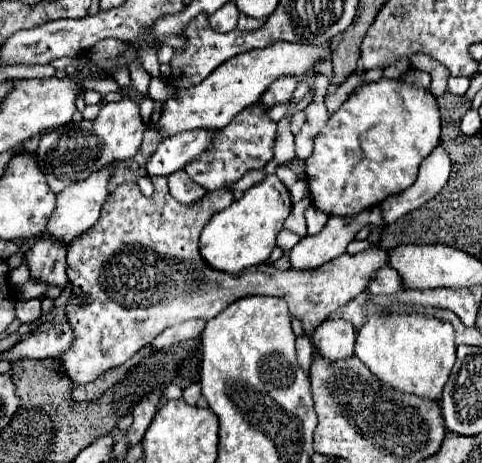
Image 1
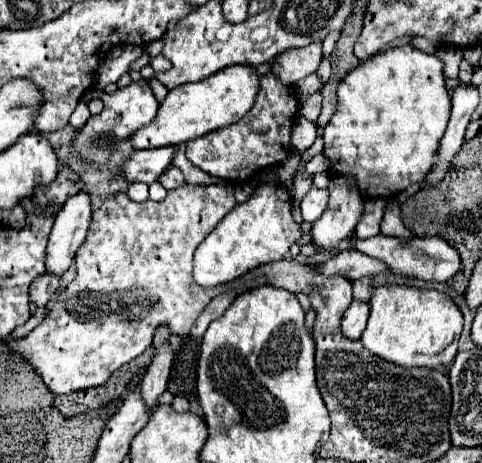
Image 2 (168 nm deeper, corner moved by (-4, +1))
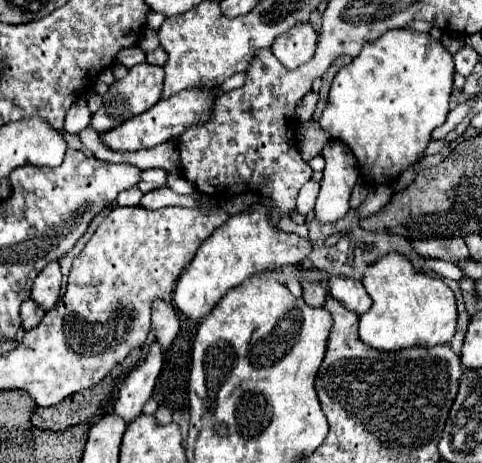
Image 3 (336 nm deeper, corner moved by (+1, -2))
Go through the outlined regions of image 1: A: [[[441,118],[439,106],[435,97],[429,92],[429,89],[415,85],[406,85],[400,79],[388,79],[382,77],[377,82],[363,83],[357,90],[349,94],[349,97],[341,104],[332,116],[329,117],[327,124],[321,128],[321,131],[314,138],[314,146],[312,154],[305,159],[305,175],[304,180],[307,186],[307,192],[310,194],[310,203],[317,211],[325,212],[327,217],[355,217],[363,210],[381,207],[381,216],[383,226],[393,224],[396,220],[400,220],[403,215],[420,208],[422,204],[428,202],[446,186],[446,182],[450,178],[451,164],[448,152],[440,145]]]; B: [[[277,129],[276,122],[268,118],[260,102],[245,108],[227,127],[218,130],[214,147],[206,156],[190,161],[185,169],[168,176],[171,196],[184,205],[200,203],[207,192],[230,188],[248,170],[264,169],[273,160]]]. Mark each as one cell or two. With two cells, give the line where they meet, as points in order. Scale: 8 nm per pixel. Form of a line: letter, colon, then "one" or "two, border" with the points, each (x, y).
A: two, border (439, 145), (420, 162), (415, 179), (404, 190), (389, 195), (380, 205)
B: two, border (184, 169), (184, 172), (191, 179), (207, 191)

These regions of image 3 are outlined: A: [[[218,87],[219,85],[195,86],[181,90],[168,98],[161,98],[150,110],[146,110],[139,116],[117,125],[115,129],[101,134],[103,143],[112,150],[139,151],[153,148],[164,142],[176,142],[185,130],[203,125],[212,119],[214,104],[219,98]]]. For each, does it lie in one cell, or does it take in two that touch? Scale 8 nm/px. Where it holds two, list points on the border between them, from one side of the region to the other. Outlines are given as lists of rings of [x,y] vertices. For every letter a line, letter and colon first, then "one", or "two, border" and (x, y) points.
A: one

